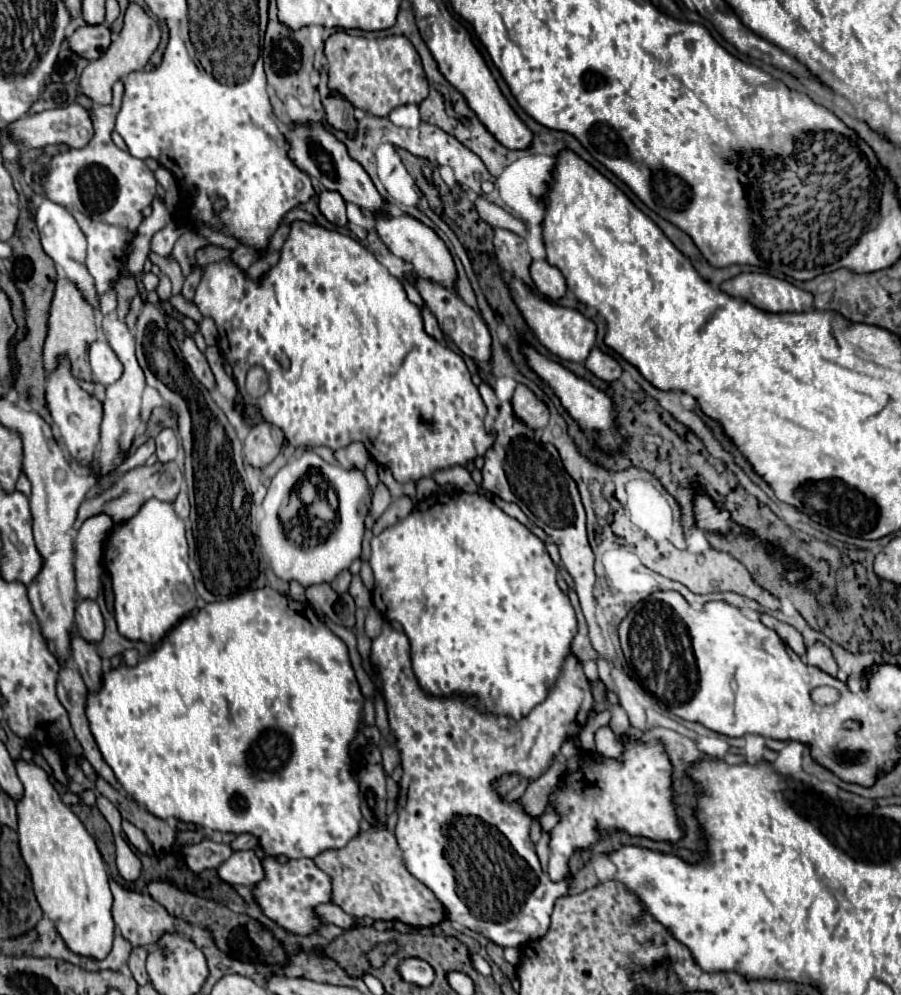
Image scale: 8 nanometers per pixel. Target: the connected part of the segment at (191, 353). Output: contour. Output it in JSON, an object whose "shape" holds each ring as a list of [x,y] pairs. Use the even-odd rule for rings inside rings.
{"shape":[[[190,336],[184,338],[180,350],[182,350],[182,356],[184,356],[186,364],[190,366],[194,378],[198,378],[198,382],[202,382],[202,386],[212,390],[214,388],[214,374],[212,374],[208,362],[206,362],[204,354],[198,350],[198,346],[194,344],[194,340]]]}

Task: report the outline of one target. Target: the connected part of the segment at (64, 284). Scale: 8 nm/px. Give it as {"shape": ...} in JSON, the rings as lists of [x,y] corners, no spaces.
{"shape":[[[60,278],[56,282],[56,290],[54,290],[54,300],[52,300],[52,308],[50,308],[50,322],[48,322],[48,338],[46,338],[46,344],[44,344],[46,374],[56,370],[58,356],[66,356],[70,360],[70,372],[74,374],[74,378],[94,382],[92,370],[90,370],[90,364],[88,364],[88,348],[96,340],[98,340],[98,328],[94,324],[92,306],[82,298],[80,290],[74,284]]]}

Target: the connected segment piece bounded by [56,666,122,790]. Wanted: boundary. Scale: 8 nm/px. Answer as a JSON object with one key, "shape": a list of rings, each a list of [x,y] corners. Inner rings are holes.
{"shape":[[[64,666],[58,674],[56,690],[58,690],[58,698],[60,698],[62,706],[70,714],[74,734],[76,734],[78,742],[82,744],[86,760],[94,766],[94,770],[98,772],[100,778],[104,778],[116,790],[122,790],[114,772],[110,770],[110,766],[106,766],[106,762],[104,762],[104,758],[94,742],[94,736],[88,728],[88,718],[86,718],[86,694],[88,694],[88,690],[86,690],[86,684],[84,684],[80,672],[72,666]]]}

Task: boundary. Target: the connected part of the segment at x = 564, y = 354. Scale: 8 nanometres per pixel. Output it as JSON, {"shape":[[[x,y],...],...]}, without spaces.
{"shape":[[[516,292],[514,294],[514,300],[524,316],[524,320],[528,322],[528,326],[534,330],[536,338],[540,340],[540,344],[544,348],[548,348],[554,356],[562,358],[562,360],[572,360],[572,362],[584,362],[590,354],[590,350],[594,348],[596,344],[596,324],[582,316],[580,312],[572,310],[572,308],[564,308],[564,306],[558,306],[558,304],[552,304],[552,302],[546,302],[542,298],[538,298],[536,294],[528,292],[526,298],[520,298]]]}

